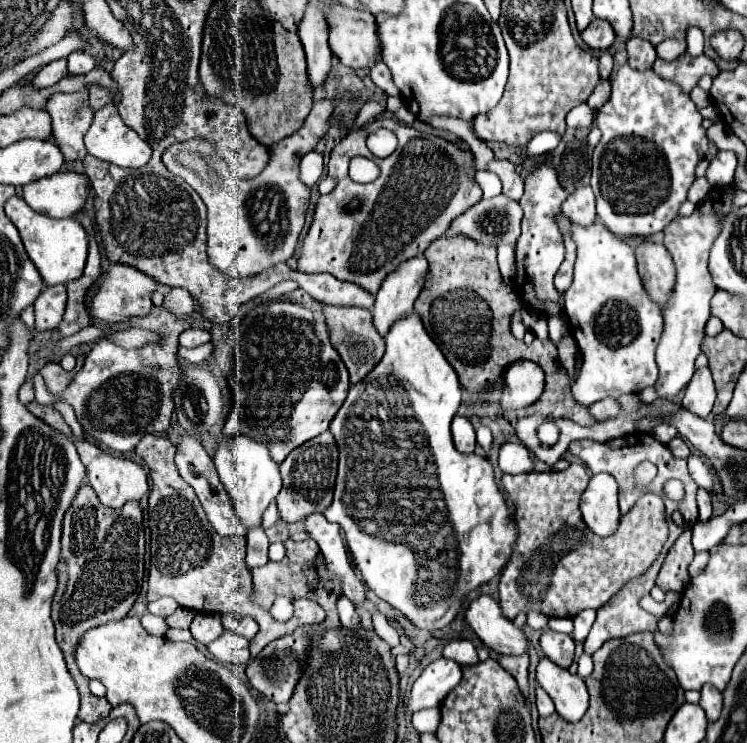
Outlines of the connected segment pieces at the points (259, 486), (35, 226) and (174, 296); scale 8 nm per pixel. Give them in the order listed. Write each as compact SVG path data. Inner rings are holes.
M233 437L229 441L223 441L213 457L213 463L217 467L219 479L225 485L239 523L245 529L253 529L253 527L261 527L261 515L267 509L267 505L271 501L275 501L277 493L281 491L281 475L279 475L279 465L269 457L269 451L265 449L265 445L259 445L257 441L249 439L249 437Z
M11 197L5 203L5 215L19 229L25 251L29 253L29 259L37 267L45 287L59 285L59 283L65 285L83 275L83 267L87 261L87 233L77 219L73 219L73 217L51 219L47 215L35 213L33 209L29 209L29 205L21 197Z
M175 287L175 289L169 289L165 293L161 307L167 309L169 313L173 313L173 315L189 315L195 309L195 301L193 301L193 297L189 295L187 289Z

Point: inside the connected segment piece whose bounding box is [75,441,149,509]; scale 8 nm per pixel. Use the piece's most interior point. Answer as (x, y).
(116, 480)

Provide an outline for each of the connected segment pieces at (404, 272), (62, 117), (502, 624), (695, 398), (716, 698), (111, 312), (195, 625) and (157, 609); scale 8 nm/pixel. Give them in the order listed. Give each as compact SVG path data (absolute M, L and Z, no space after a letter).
M419 255L401 263L399 269L383 281L373 305L373 325L381 337L387 335L393 323L413 313L413 303L423 289L427 267L425 257Z
M89 91L55 93L47 101L47 111L53 119L53 137L65 159L83 159L87 155L83 135L87 133L93 109L89 107Z
M479 595L469 603L465 621L485 647L505 655L521 655L527 651L527 637L503 613L491 595Z
M707 367L695 369L693 379L689 381L683 397L683 407L699 417L709 417L715 403L715 387L711 379L711 371Z
M705 685L701 689L699 705L703 707L709 721L717 721L721 715L721 709L723 709L723 693L719 689L715 689L713 685Z
M111 265L107 275L101 279L97 295L89 303L89 313L95 319L109 321L109 323L115 323L115 321L121 323L127 317L143 317L153 309L151 293L157 289L159 289L157 281L153 281L151 277L145 277L143 273L137 273L137 269L129 265Z
M197 613L193 623L191 623L193 639L203 643L203 645L209 645L211 641L215 641L223 631L225 631L225 627L221 625L221 615Z
M161 597L161 599L153 601L153 603L149 603L149 611L153 615L161 615L161 617L171 615L177 607L179 607L179 603L173 597Z

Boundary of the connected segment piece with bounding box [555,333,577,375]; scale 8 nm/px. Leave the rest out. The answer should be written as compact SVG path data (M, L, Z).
M567 333L559 343L555 343L555 347L559 349L559 359L561 363L569 369L569 373L573 375L573 367L575 367L575 353L577 353L577 345L575 339L571 337L571 333Z

